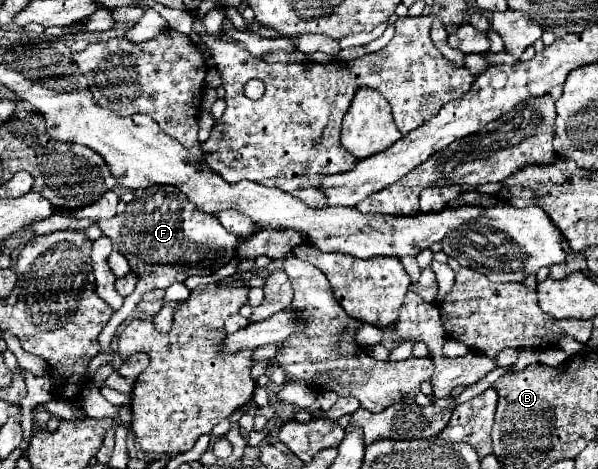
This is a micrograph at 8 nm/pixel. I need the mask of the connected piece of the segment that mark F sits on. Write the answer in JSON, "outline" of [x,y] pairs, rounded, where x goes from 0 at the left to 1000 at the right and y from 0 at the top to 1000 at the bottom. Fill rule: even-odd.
{"outline":[[[249,397],[246,405],[226,409],[222,431],[216,443],[209,443],[206,456],[189,461],[186,469],[129,469],[122,461],[99,461],[89,456],[79,469],[62,469],[59,478],[45,478],[45,490],[55,499],[79,499],[92,490],[142,490],[152,478],[166,478],[176,503],[189,507],[192,533],[199,533],[212,554],[219,576],[226,576],[232,593],[232,614],[256,618],[256,614],[276,614],[293,597],[309,597],[316,584],[303,576],[299,567],[279,567],[279,563],[303,563],[319,559],[329,567],[329,559],[363,554],[370,550],[373,563],[393,550],[393,525],[400,507],[383,499],[370,473],[356,456],[339,456],[326,443],[326,435],[289,397]],[[263,567],[269,567],[269,584],[253,580]]]}

